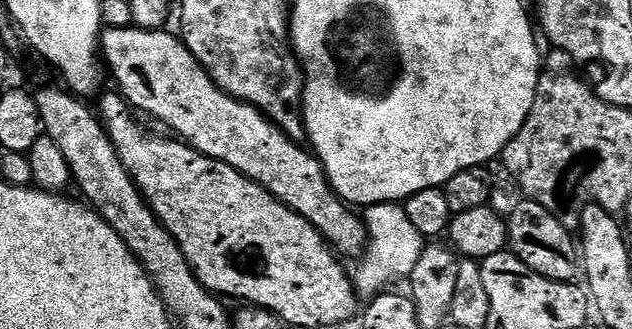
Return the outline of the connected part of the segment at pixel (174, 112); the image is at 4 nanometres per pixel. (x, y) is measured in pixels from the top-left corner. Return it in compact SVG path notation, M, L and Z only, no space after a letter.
M107 28L101 36L101 59L109 73L115 79L118 95L126 100L132 109L140 113L148 112L155 120L160 120L167 128L172 128L174 135L184 144L190 144L201 154L217 162L233 166L243 176L257 182L269 194L273 194L289 210L301 214L331 245L340 257L364 255L368 238L367 226L362 215L352 210L331 188L323 163L314 152L308 150L300 141L292 140L282 130L267 119L252 104L235 100L227 92L222 92L213 82L213 78L200 66L197 58L187 49L178 35L170 36L167 30L150 28Z

